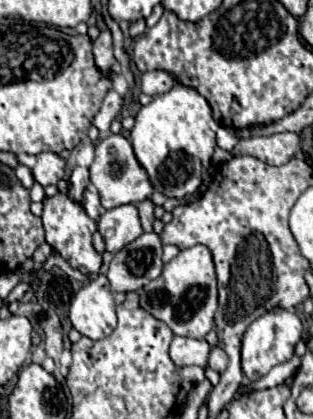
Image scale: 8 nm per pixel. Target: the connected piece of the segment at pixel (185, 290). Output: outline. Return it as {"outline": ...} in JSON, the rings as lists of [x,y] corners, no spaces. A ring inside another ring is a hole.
{"outline":[[[201,244],[181,250],[169,264],[163,266],[161,276],[151,280],[143,290],[139,290],[139,294],[141,306],[155,318],[163,320],[175,336],[189,336],[197,340],[205,338],[205,334],[213,328],[213,314],[217,310],[217,280],[211,252]]]}

